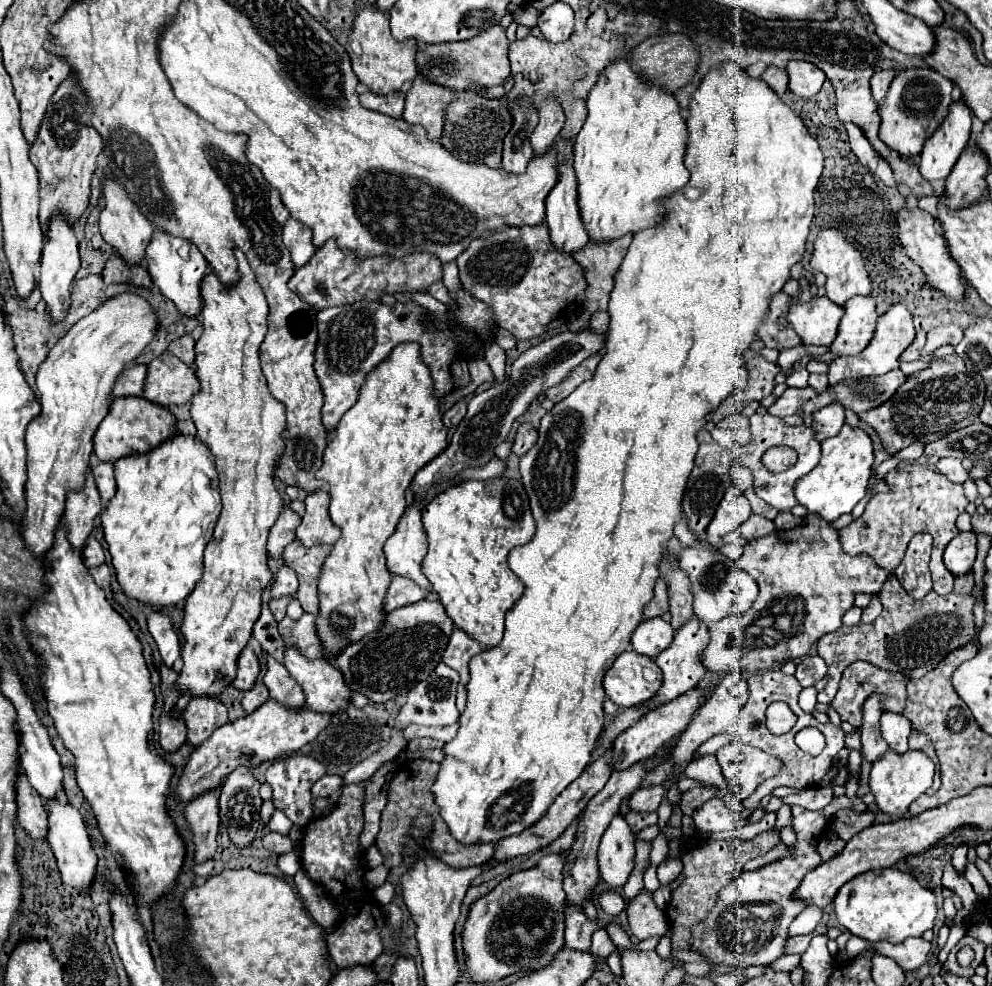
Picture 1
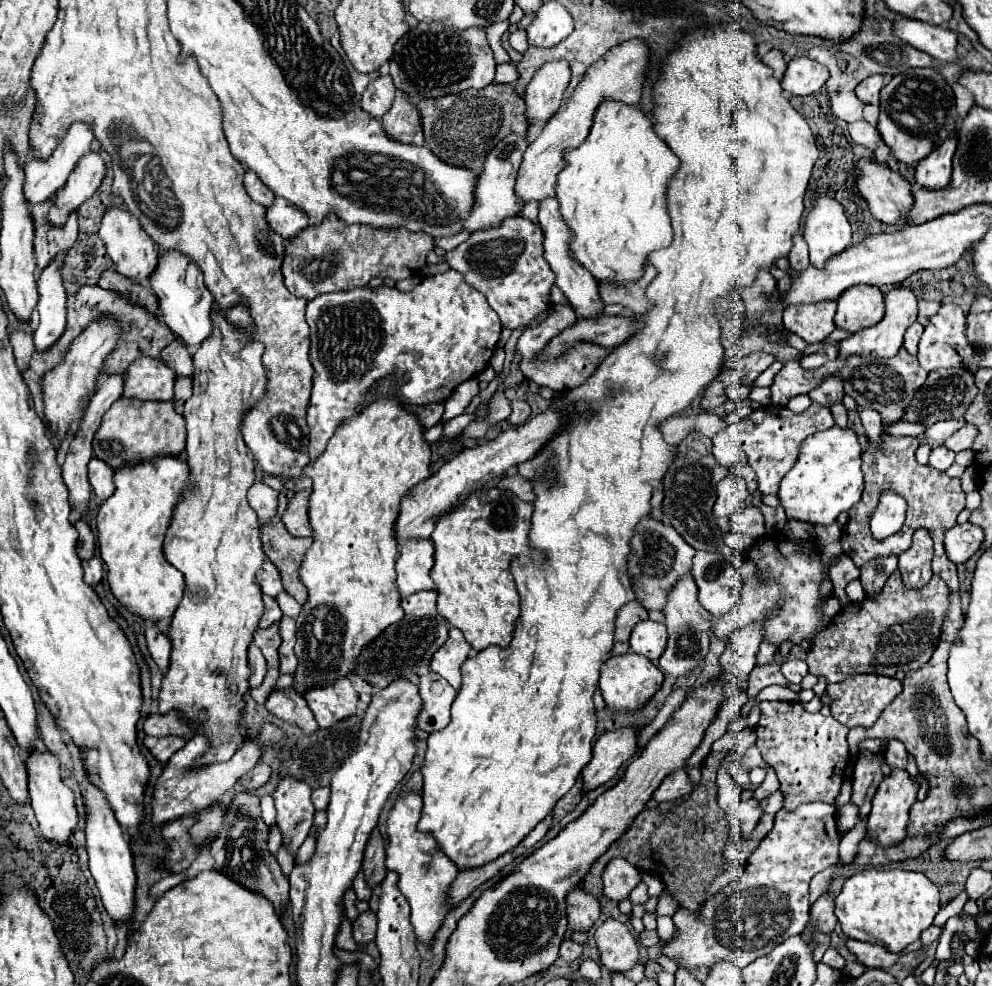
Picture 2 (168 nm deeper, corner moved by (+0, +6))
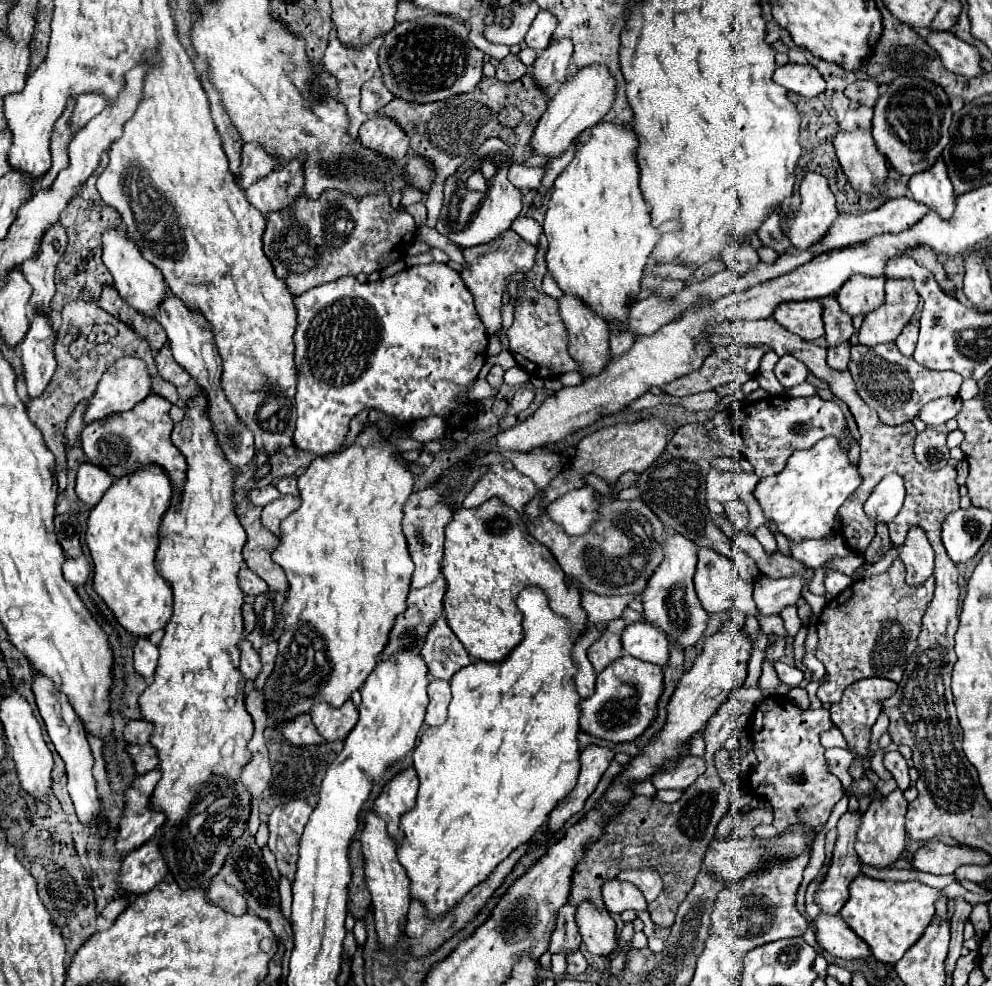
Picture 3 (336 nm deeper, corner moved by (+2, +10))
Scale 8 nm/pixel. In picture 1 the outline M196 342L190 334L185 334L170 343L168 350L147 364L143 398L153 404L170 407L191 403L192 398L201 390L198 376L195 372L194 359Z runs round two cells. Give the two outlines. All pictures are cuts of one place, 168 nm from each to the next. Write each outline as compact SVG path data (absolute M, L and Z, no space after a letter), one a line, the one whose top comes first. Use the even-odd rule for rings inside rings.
M185 334L177 340L173 340L170 343L167 352L171 352L171 355L174 355L178 359L182 360L182 363L188 365L194 365L194 359L196 356L195 353L196 342L190 334Z
M164 352L149 364L143 398L170 407L191 403L201 390L193 365L182 363L171 352Z

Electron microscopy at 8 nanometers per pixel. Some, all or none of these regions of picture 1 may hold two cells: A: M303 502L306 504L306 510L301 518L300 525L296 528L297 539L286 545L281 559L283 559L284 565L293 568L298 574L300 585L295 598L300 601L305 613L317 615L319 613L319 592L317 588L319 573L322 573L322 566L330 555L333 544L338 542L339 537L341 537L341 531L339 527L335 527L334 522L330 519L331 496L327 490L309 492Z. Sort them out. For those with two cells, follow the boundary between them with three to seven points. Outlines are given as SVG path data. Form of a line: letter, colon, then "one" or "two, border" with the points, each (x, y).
A: two, border (297, 539), (307, 547), (320, 543), (332, 545)

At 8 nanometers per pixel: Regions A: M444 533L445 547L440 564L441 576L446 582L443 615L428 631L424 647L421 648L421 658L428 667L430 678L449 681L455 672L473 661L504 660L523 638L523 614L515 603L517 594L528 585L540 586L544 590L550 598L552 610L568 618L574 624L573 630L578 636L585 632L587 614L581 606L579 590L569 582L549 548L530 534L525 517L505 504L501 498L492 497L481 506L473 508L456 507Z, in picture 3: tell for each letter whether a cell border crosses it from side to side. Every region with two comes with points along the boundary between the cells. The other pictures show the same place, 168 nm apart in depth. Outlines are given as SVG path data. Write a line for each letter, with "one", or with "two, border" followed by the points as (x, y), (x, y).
A: two, border (444, 614), (451, 631), (473, 660)

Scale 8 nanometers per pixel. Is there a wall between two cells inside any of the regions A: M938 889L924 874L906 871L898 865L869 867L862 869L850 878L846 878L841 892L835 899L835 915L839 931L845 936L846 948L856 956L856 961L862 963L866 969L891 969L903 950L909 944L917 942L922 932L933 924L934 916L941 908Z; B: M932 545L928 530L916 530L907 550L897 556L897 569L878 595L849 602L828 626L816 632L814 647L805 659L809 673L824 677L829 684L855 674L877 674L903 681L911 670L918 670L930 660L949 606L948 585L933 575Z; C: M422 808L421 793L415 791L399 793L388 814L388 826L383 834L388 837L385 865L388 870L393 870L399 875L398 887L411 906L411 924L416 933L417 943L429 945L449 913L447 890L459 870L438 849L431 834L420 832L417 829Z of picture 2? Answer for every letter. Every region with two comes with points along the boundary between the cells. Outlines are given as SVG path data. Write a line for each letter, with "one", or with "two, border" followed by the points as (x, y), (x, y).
A: two, border (845, 937), (849, 936), (862, 941), (876, 943), (898, 955)
B: two, border (897, 569), (902, 582), (911, 588), (920, 588), (933, 575)
C: one

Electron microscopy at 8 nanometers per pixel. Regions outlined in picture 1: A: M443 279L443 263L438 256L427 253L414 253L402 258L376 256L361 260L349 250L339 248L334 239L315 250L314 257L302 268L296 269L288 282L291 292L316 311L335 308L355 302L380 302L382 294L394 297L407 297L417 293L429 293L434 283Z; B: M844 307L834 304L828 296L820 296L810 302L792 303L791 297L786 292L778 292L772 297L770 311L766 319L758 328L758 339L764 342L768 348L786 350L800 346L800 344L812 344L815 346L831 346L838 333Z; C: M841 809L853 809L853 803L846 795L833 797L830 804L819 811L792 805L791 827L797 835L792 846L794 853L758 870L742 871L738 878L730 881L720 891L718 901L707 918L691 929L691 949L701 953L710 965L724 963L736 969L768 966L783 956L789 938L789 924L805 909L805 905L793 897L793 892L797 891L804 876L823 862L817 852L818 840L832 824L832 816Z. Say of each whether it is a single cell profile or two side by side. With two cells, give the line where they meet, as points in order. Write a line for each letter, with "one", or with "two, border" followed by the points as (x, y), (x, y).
A: one
B: two, border (791, 302), (786, 318), (802, 343)
C: one

